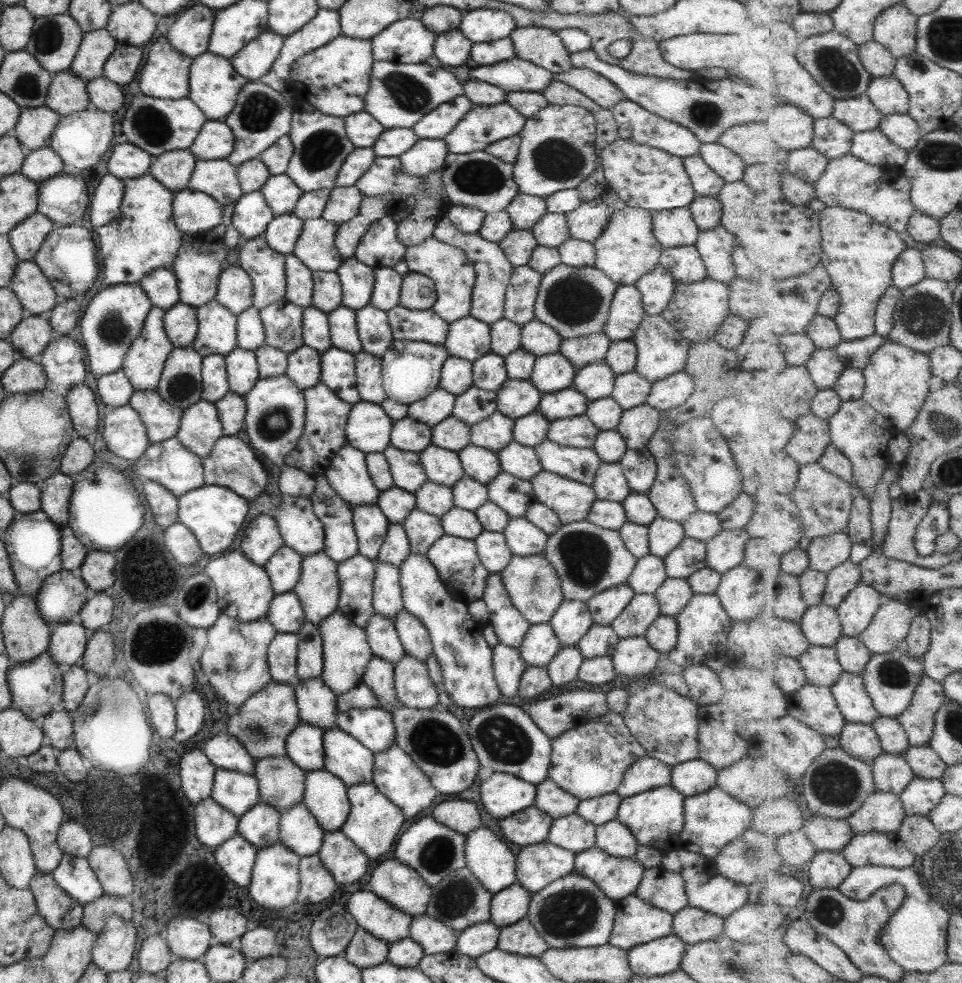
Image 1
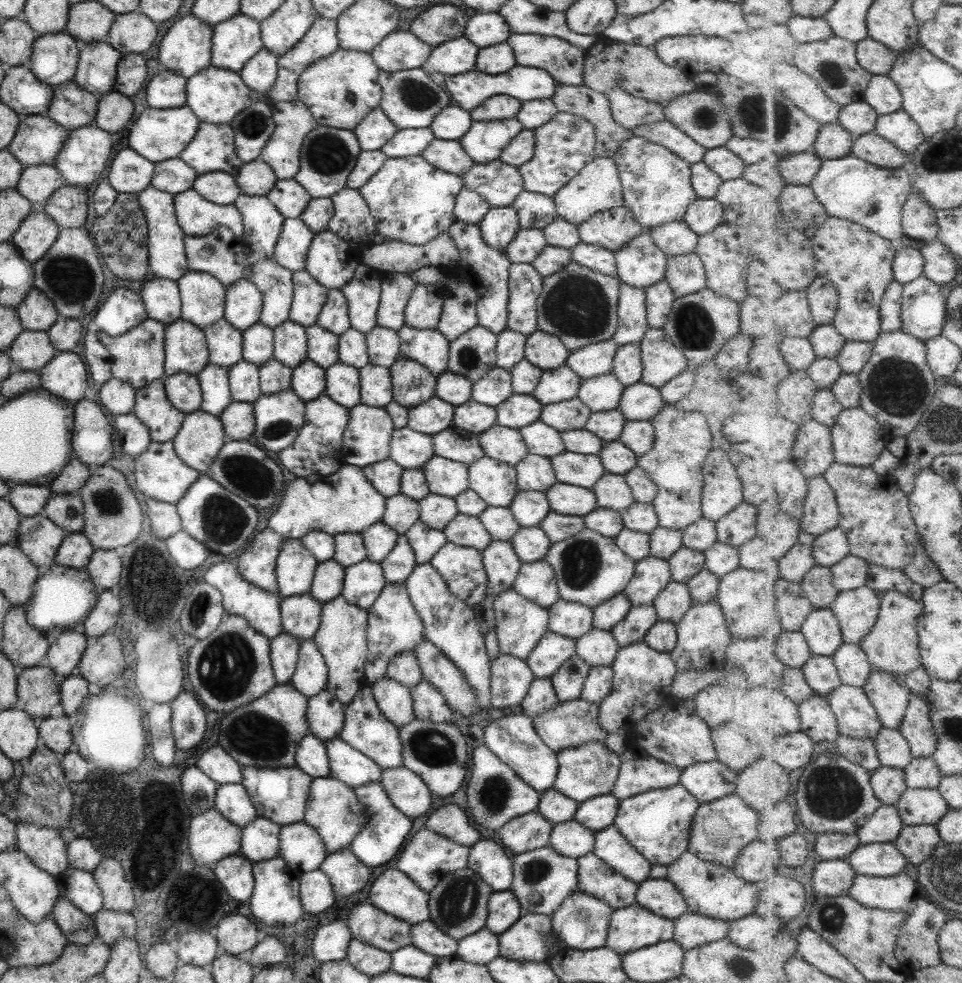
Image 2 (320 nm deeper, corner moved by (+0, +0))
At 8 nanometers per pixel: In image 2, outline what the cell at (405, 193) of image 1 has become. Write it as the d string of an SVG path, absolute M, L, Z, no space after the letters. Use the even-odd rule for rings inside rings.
M413 156L385 160L381 169L371 176L369 181L358 189L358 192L369 207L377 234L380 234L384 240L398 240L419 246L433 240L435 236L447 232L447 228L455 222L454 201L462 188L463 180L461 177L430 166L421 156Z

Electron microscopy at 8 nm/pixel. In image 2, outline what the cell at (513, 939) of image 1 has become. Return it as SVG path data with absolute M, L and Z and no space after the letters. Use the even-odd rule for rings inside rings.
M525 913L498 934L498 956L512 961L547 962L564 943L553 932L548 915Z

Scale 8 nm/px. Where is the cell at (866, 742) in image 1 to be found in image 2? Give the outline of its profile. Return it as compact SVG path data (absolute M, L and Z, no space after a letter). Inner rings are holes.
M841 734L833 748L851 762L866 767L869 772L875 772L881 768L882 762L878 755L878 747L873 739L851 738Z

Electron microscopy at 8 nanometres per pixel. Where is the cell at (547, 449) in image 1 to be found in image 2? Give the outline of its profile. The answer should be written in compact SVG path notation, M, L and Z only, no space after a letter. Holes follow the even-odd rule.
M563 451L549 458L556 482L591 489L604 473L598 455L575 454Z

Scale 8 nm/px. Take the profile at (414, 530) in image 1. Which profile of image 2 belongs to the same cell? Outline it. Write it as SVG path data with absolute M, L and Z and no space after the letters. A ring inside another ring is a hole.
M421 521L414 522L404 534L417 565L429 563L431 557L446 543L441 530L433 530Z

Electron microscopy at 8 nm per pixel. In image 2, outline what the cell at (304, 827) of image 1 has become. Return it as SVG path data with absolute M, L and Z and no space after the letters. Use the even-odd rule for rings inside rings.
M304 822L283 825L278 832L278 854L291 871L317 870L328 855L321 838Z

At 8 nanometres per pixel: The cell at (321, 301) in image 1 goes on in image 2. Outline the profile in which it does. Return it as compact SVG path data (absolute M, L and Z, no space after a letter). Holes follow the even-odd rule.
M340 290L326 291L326 300L318 314L316 325L339 336L350 327L345 298Z

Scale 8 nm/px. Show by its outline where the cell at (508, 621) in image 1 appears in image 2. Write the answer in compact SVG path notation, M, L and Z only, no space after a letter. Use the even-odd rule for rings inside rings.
M509 588L496 594L489 602L494 610L494 631L498 650L501 655L510 655L525 661L535 644L547 633L548 609L523 598Z

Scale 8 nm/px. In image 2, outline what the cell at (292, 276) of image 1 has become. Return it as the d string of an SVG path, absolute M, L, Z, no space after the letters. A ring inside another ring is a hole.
M305 270L292 272L292 288L288 320L304 327L316 324L326 300L326 289Z

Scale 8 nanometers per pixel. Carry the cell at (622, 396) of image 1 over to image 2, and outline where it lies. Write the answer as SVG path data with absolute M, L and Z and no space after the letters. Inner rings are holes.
M636 382L624 387L618 409L627 421L650 421L664 405L658 388Z

